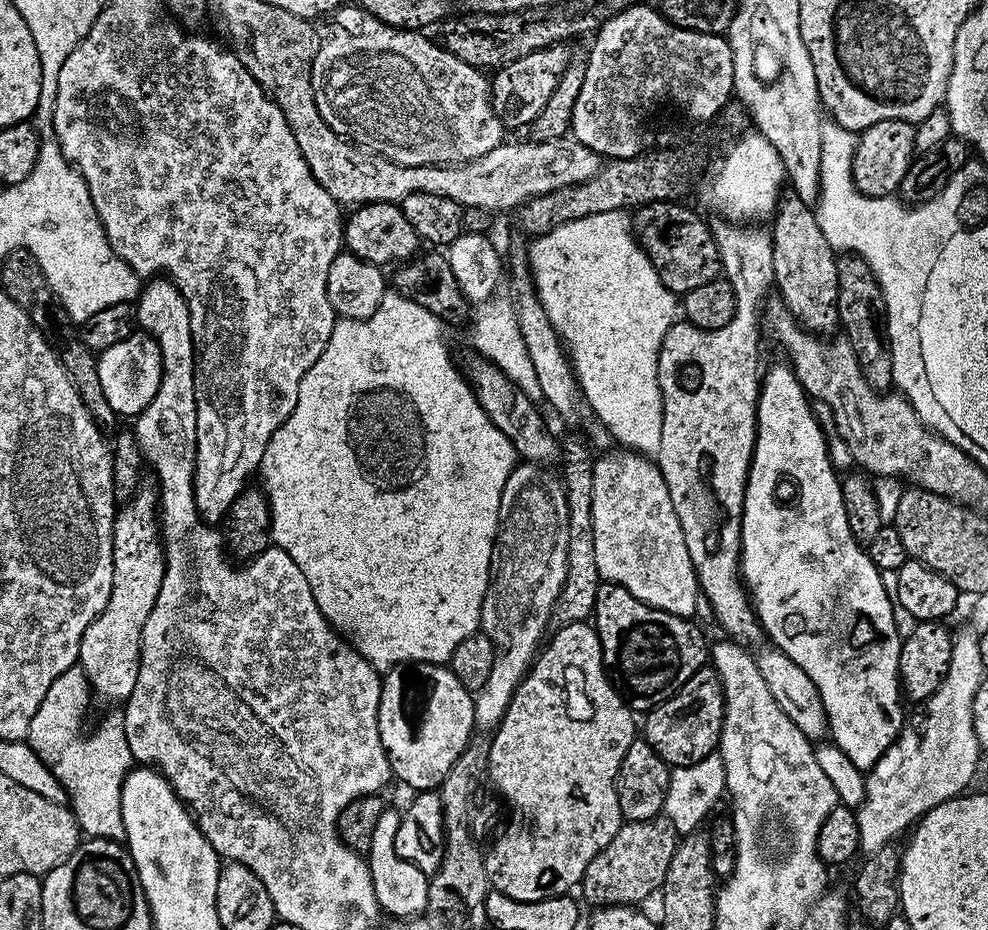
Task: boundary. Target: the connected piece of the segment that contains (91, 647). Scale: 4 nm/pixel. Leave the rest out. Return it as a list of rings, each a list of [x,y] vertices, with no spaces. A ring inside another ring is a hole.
[[[148,486],[141,487],[117,511],[112,531],[112,565],[110,602],[106,602],[102,614],[86,626],[78,664],[85,672],[95,699],[119,705],[127,701],[134,690],[140,667],[142,626],[146,626],[146,618],[150,618],[150,610],[154,610],[154,598],[158,598],[164,577],[164,545],[158,539],[158,496]]]

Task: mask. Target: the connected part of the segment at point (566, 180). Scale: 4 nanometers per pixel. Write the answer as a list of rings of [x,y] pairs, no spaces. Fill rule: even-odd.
[[[317,105],[315,108],[284,108],[282,114],[294,134],[298,138],[298,146],[314,174],[314,178],[326,190],[326,194],[334,197],[341,206],[359,206],[374,202],[390,202],[391,204],[405,200],[410,194],[442,194],[442,198],[450,198],[462,207],[482,206],[493,214],[500,214],[507,208],[519,209],[526,200],[535,196],[549,194],[559,187],[584,183],[594,178],[602,167],[602,158],[594,150],[582,146],[571,135],[556,140],[537,140],[530,144],[499,144],[490,154],[472,160],[469,164],[423,164],[422,166],[402,166],[385,156],[377,156],[363,147],[349,142],[329,121],[325,113]]]

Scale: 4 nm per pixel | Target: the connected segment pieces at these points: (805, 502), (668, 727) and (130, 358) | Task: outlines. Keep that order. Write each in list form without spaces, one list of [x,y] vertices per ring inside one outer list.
[[[787,363],[776,364],[772,369],[763,373],[760,381],[760,397],[756,403],[756,445],[752,455],[752,465],[748,471],[748,481],[744,491],[744,509],[740,519],[740,575],[744,587],[751,599],[756,617],[765,637],[769,636],[771,643],[788,655],[791,660],[798,662],[806,674],[818,686],[818,694],[822,698],[822,706],[828,715],[828,730],[835,745],[844,752],[856,769],[873,768],[882,758],[882,754],[895,742],[904,727],[906,708],[900,705],[902,701],[902,685],[900,682],[900,646],[902,638],[894,626],[892,613],[893,597],[884,589],[885,577],[880,569],[870,562],[867,551],[856,541],[850,530],[850,522],[846,522],[846,506],[842,506],[841,477],[833,468],[828,457],[828,436],[821,428],[812,412],[810,397],[798,378],[792,373]]]
[[[715,678],[702,681],[700,692],[687,692],[662,702],[642,720],[644,741],[667,764],[678,768],[684,768],[687,764],[696,764],[702,758],[713,755],[718,744],[718,736],[714,729],[721,723],[721,712],[724,707],[723,687]]]
[[[143,330],[130,334],[122,342],[114,342],[98,356],[98,379],[102,381],[102,391],[106,393],[106,402],[110,402],[117,417],[135,418],[150,406],[162,378],[162,354],[158,342]]]

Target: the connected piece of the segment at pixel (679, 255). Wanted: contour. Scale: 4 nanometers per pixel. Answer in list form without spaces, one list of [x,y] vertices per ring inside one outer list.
[[[674,200],[654,201],[641,204],[634,212],[634,232],[641,248],[650,258],[658,278],[662,278],[662,286],[677,294],[694,290],[694,286],[705,282],[714,282],[722,272],[709,221],[704,221],[685,204]]]

